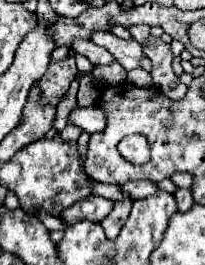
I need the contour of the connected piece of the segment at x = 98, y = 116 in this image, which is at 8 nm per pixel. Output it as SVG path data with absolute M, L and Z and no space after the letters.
M90 105L84 109L80 107L70 113L68 123L74 123L88 133L98 133L98 131L104 131L104 127L106 127L106 115L98 105Z

